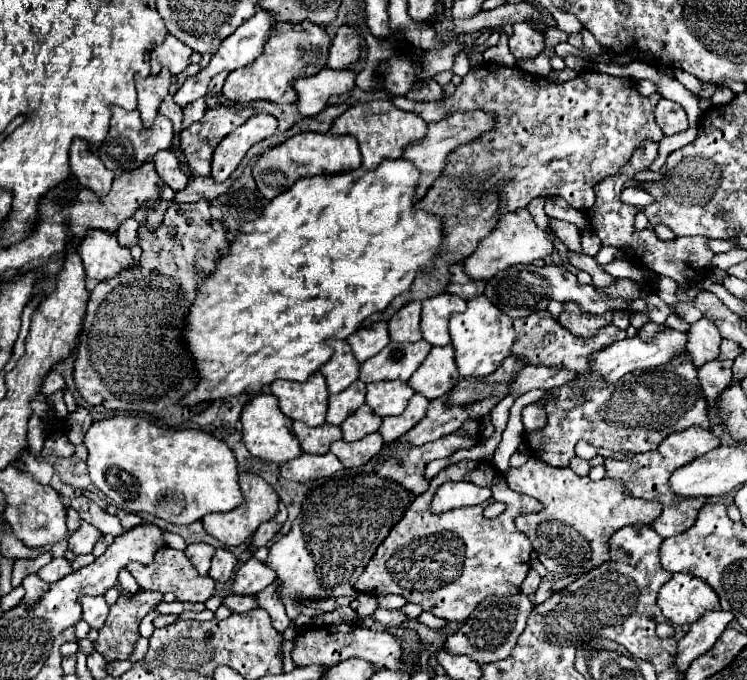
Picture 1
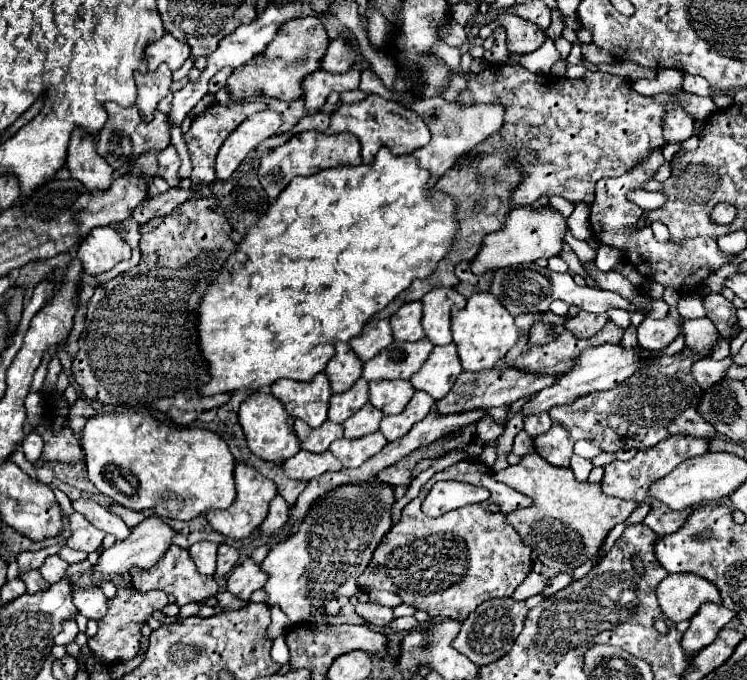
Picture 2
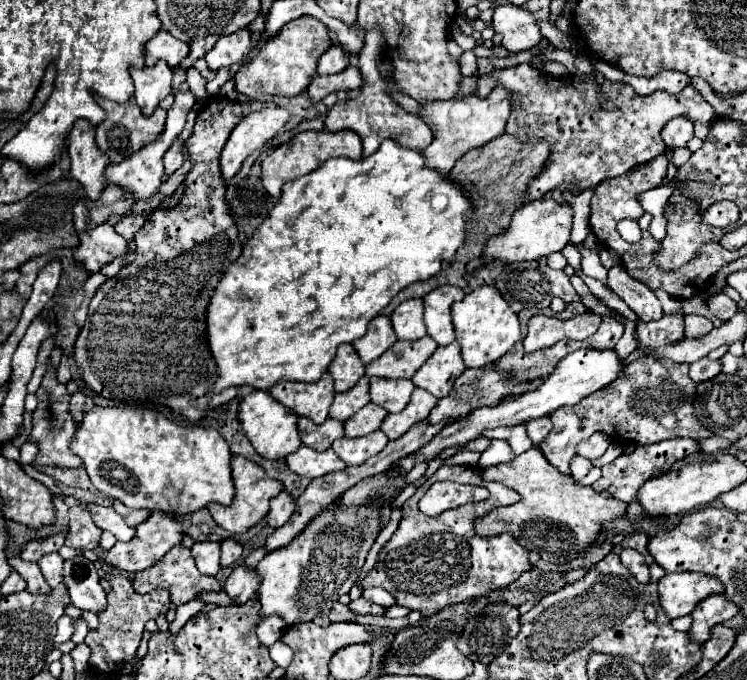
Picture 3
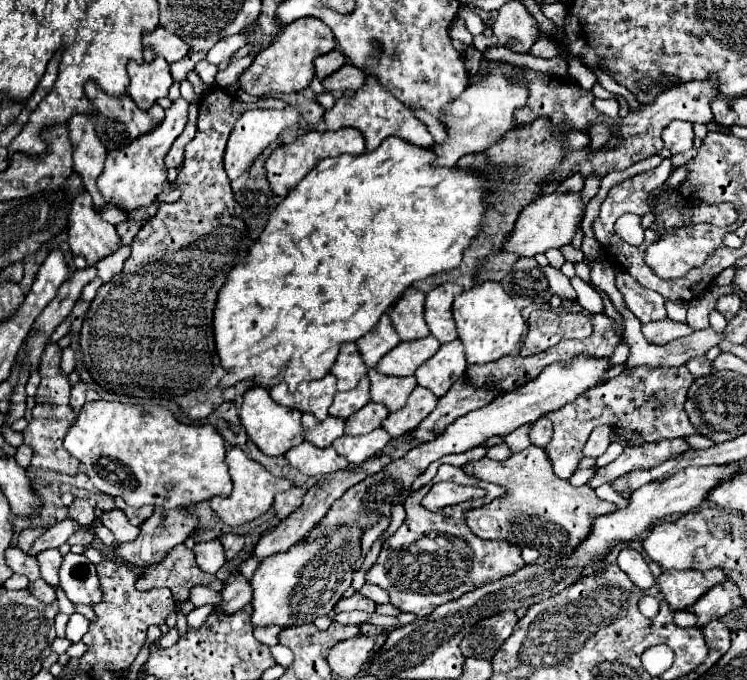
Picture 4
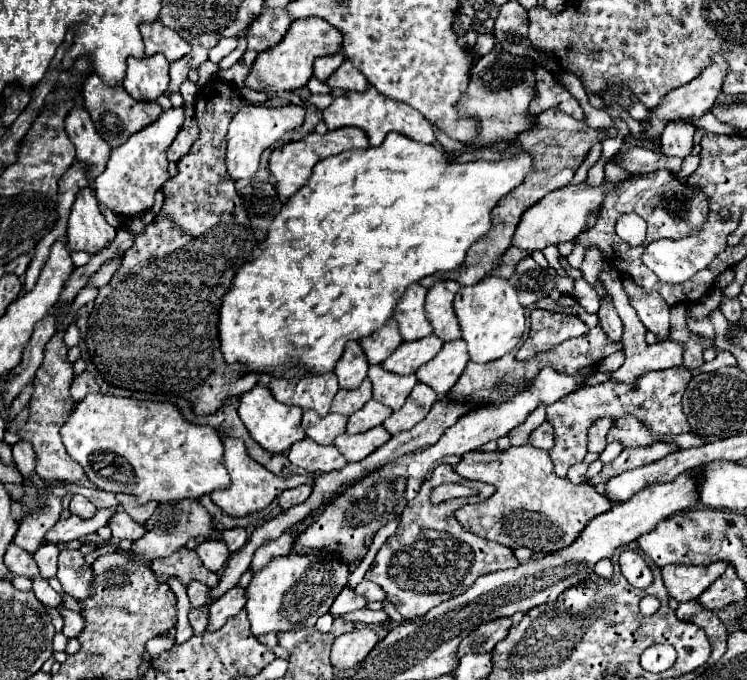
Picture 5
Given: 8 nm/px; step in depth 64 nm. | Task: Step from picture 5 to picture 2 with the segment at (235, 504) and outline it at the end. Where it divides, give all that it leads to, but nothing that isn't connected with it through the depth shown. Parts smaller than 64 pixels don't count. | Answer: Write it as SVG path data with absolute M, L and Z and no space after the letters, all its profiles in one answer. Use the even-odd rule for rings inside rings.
M236 464L234 468L234 480L236 480L236 490L238 490L238 496L232 504L232 508L226 508L226 510L208 510L206 512L206 518L210 522L210 526L228 536L228 538L246 538L252 534L254 528L258 528L262 524L262 520L266 518L268 514L268 504L270 500L278 494L276 492L276 484L272 484L272 480L260 476L260 472L252 470L248 464Z

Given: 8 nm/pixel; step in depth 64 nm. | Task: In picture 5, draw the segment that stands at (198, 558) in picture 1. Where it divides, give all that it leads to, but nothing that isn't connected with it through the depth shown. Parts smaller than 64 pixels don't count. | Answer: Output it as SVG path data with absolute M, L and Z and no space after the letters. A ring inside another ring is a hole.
M204 540L204 542L200 542L196 552L198 552L202 564L212 572L218 572L220 568L224 568L224 564L230 558L230 550L222 540Z

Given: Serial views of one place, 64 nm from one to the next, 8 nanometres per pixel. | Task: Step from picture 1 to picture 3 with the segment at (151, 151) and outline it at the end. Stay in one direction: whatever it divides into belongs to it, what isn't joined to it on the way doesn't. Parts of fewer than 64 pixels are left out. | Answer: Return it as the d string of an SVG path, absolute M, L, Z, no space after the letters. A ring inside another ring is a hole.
M92 92L92 96L94 96L94 100L102 106L102 110L106 112L106 120L96 126L96 144L100 146L102 152L108 154L108 158L110 158L112 162L120 162L122 158L130 156L130 154L136 152L138 148L142 148L142 146L146 146L148 142L156 140L156 136L164 130L166 112L164 112L164 108L160 108L160 106L152 112L152 116L144 116L134 102L124 102L124 104L112 102L112 100L108 100L108 98L98 96L96 92Z

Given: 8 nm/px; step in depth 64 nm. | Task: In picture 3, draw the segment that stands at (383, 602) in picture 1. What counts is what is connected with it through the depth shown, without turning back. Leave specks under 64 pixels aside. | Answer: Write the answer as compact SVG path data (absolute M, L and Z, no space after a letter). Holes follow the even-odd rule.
M364 588L364 590L362 590L362 596L368 598L368 600L372 600L374 604L384 606L384 608L388 608L388 606L394 604L394 598L392 598L390 592L386 592L384 588Z

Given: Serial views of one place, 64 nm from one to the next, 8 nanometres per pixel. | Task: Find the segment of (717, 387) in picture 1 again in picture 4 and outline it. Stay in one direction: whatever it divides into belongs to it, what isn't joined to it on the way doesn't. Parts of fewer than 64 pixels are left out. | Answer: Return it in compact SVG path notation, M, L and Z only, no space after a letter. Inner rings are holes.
M696 356L696 358L688 360L688 366L686 366L686 368L690 370L690 374L692 374L694 378L698 378L698 376L706 376L706 374L712 372L712 362L706 360L704 356Z

